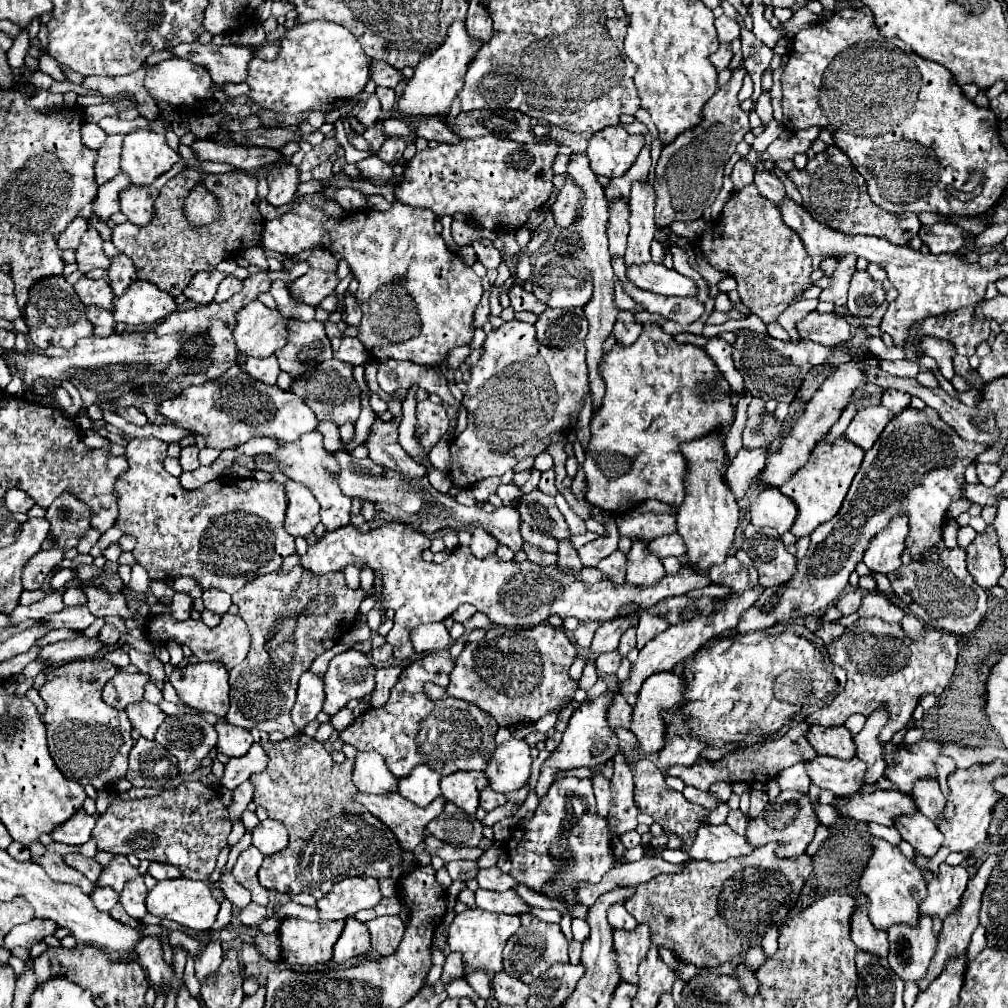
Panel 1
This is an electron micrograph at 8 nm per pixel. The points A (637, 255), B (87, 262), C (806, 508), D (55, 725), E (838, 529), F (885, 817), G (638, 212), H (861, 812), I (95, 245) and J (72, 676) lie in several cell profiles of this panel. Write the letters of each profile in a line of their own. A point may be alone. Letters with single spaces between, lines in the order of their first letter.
A G
B I
C
D J
E
F H

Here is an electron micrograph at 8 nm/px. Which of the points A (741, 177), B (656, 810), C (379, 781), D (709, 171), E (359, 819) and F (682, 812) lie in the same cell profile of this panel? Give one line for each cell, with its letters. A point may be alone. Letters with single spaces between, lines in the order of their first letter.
A
B F
C
D
E

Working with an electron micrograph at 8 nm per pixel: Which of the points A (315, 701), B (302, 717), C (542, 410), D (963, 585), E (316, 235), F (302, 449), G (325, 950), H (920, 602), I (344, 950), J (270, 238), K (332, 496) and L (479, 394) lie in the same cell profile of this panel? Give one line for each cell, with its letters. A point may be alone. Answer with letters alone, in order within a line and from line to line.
A B
C L
D H
E J
F K
G
I

